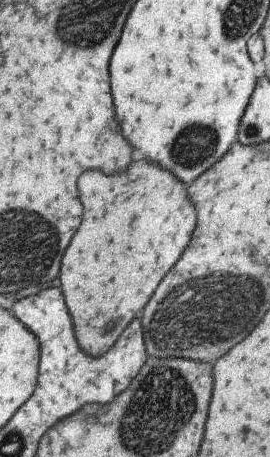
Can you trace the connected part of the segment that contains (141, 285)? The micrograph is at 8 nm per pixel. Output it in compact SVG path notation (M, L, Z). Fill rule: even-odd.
M136 161L126 173L120 177L112 175L110 179L102 171L90 171L80 181L80 193L86 205L86 221L82 223L82 233L74 237L66 251L60 283L66 293L66 303L70 305L82 349L100 357L116 345L122 331L142 313L162 279L186 251L196 229L196 209L188 199L186 185L150 161Z

